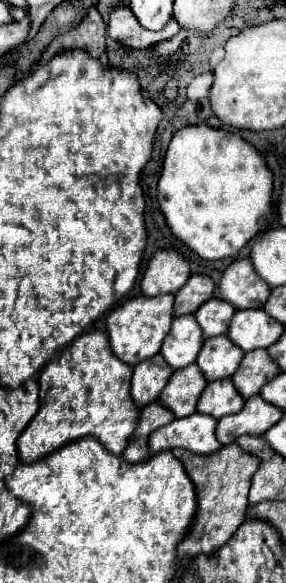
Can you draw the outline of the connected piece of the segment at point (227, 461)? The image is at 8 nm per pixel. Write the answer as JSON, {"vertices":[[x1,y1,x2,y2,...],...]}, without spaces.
{"vertices":[[228,444,222,446,218,452,200,456,200,454,192,454,188,450,172,450,172,454,184,464,186,474,192,478,194,486,196,486,196,500,198,500,198,508,196,514,192,518,190,530,186,534,186,538,178,544,178,556,198,556,198,554,214,554,218,548,222,548,232,534,236,532,236,528,244,522,244,512,248,508,248,490,250,490,250,478,258,468,258,460,250,454,246,454,244,450,240,450,240,446,236,444]]}

